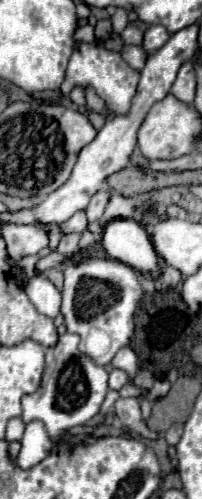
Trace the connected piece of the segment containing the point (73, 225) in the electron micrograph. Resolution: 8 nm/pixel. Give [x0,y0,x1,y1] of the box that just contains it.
[62,210,88,234]

